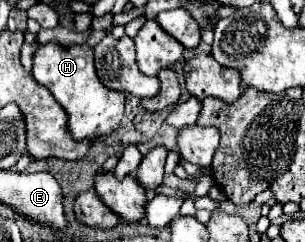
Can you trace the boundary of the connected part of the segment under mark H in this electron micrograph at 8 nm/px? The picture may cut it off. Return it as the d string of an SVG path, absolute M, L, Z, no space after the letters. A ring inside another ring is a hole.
M44 44L34 54L34 70L32 76L38 84L46 86L58 104L68 114L68 130L76 140L96 140L98 136L110 134L110 130L118 128L120 118L124 114L124 92L106 88L94 68L94 54L88 44L60 46L60 44Z

